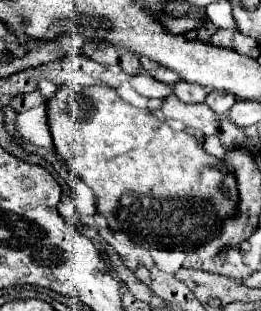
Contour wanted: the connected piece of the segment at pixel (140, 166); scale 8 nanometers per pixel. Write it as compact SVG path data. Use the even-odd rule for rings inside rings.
M106 85L84 89L58 87L50 101L50 131L56 155L64 157L70 169L92 189L96 209L108 219L110 229L128 235L138 245L168 251L192 251L218 237L222 223L238 211L240 195L236 177L222 159L208 155L200 147L194 136L198 131L186 131L184 123L164 119L160 109L155 112L136 109Z

